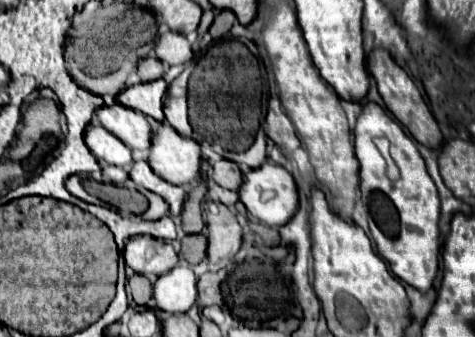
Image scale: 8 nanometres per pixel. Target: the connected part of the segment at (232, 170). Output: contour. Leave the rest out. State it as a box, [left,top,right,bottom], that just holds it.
[211,160,243,190]

